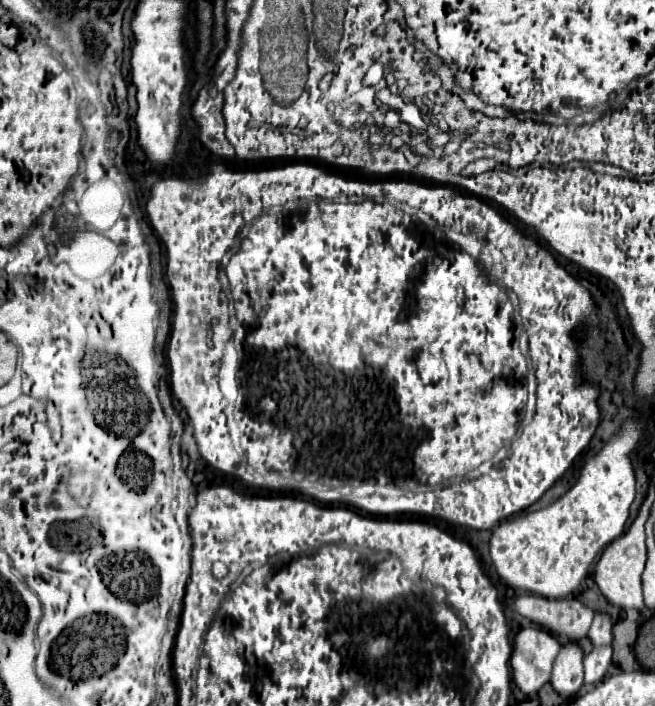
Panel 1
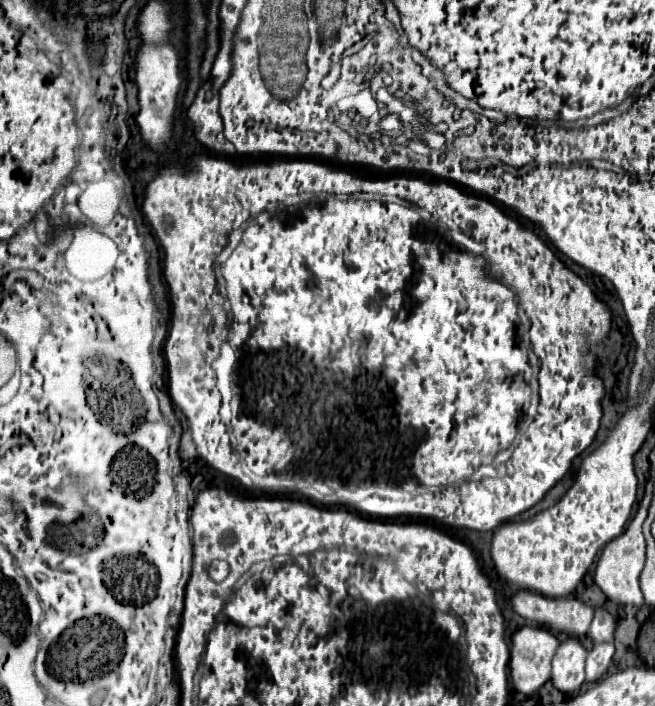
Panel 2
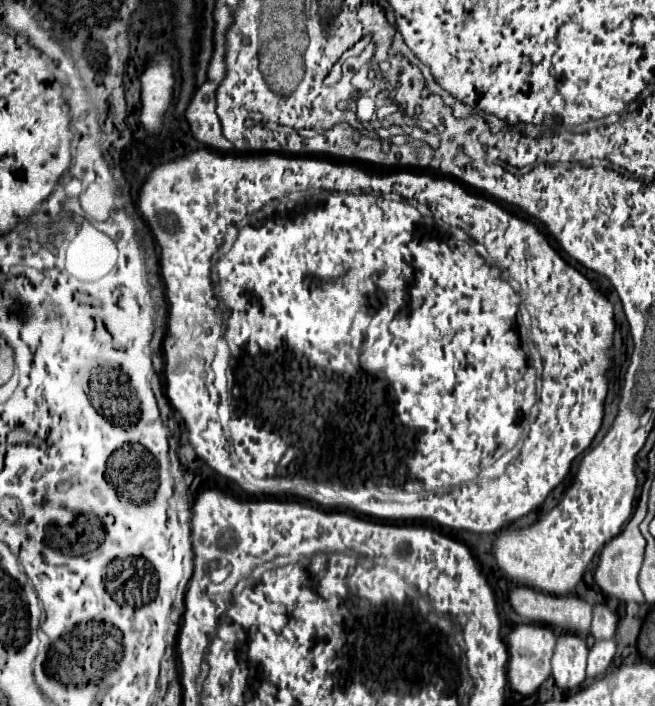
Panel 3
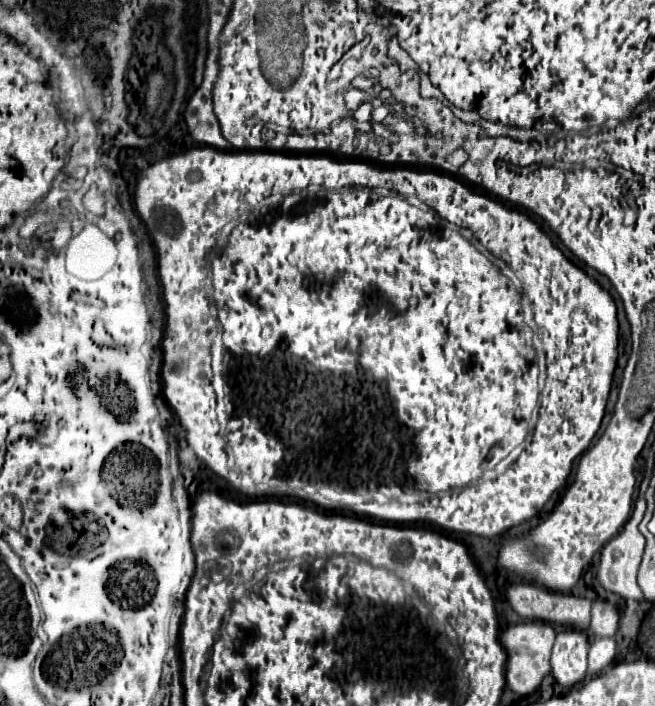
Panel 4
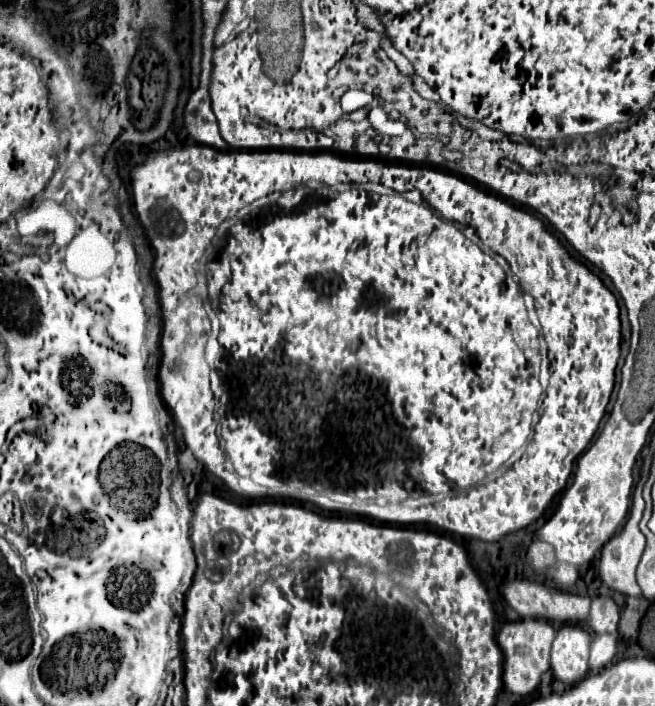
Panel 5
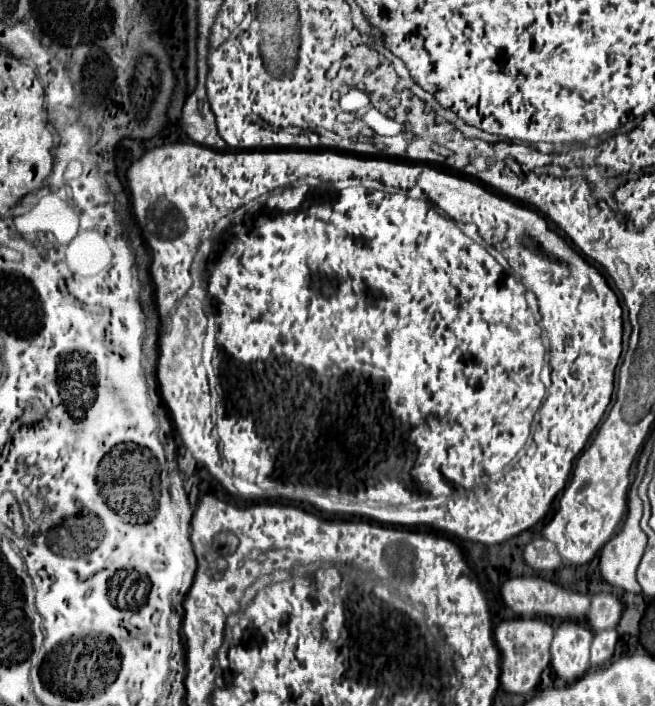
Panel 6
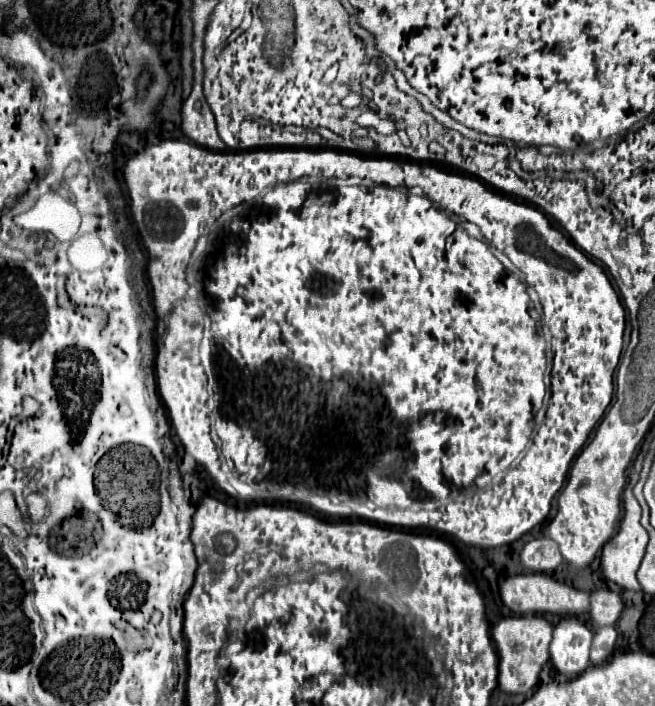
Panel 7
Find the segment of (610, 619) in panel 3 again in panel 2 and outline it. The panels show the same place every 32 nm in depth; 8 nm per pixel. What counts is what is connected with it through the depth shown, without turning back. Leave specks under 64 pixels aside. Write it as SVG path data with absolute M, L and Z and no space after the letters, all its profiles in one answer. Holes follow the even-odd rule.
M596 608L588 636L592 636L594 642L610 642L614 638L614 630L616 618L606 608Z

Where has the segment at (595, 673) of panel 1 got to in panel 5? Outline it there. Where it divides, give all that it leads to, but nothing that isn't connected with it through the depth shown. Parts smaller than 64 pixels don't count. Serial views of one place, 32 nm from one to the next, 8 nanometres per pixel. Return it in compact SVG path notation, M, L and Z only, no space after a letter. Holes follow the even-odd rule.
M596 634L590 646L590 670L604 668L616 652L616 634Z

